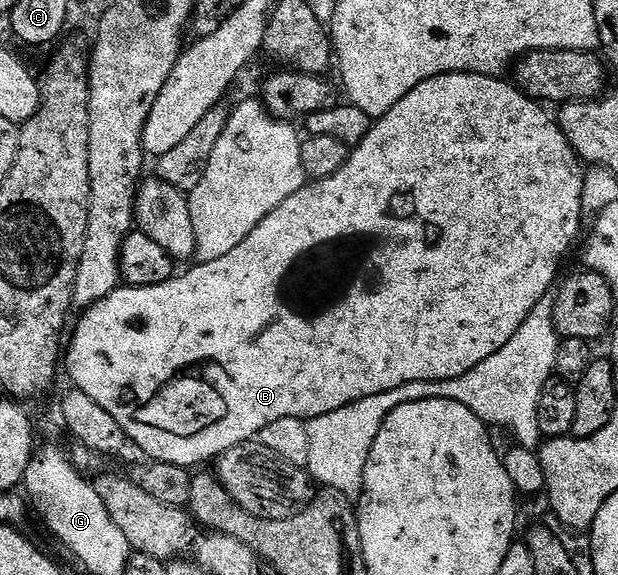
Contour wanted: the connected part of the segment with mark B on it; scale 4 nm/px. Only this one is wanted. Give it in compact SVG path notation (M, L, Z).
M442 73L433 79L425 79L425 83L413 87L413 91L409 91L409 95L405 95L405 99L401 99L401 103L397 103L384 117L378 118L372 124L369 135L365 135L363 142L348 152L347 162L341 167L341 171L337 171L320 181L311 181L304 185L301 191L289 195L289 199L285 199L285 203L281 203L281 207L277 207L277 211L265 215L265 219L261 219L261 223L257 223L257 227L253 227L253 231L249 231L247 238L241 243L237 243L237 247L233 247L233 251L229 251L229 255L221 255L221 259L192 264L190 266L192 269L188 273L180 272L160 285L117 288L105 299L96 301L94 305L82 310L80 317L83 318L75 325L75 334L71 337L71 346L68 349L66 346L65 349L65 367L67 363L67 373L71 376L70 384L76 389L85 391L85 395L89 395L89 399L93 399L93 403L101 403L101 407L105 407L105 411L109 411L109 415L113 415L113 419L117 419L117 423L121 423L128 442L132 446L136 445L147 456L147 459L161 463L199 467L195 465L201 464L202 461L214 462L215 458L220 457L225 451L229 451L229 447L237 447L241 443L258 438L261 427L269 427L269 423L273 423L276 419L307 421L312 417L329 415L329 411L337 411L337 407L357 403L357 399L365 399L369 395L381 395L381 391L393 391L405 383L448 381L473 371L473 367L477 367L477 363L481 363L485 359L489 359L489 355L501 351L501 347L505 347L505 343L509 343L509 339L513 339L517 327L521 327L521 323L525 323L528 315L535 310L540 299L552 292L553 286L556 284L555 276L559 273L559 264L562 263L563 256L570 251L571 244L575 240L577 240L576 242L580 240L579 224L585 220L583 204L581 203L581 187L583 186L585 169L573 151L569 139L565 139L565 135L559 129L558 120L552 114L550 117L543 110L546 108L536 98L528 97L522 89L516 87L510 80L508 80L509 82L503 80L507 79L486 77L480 73Z

